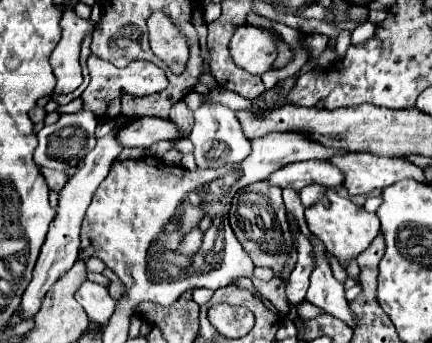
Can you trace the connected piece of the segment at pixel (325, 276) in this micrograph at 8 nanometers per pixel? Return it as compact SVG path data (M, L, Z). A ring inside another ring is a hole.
M311 235L309 243L313 247L313 263L315 263L315 267L313 267L313 273L309 277L311 285L309 285L309 291L307 291L305 299L315 303L317 307L327 311L329 315L341 319L349 327L353 327L355 315L349 311L349 303L345 299L343 285L333 277L325 245L321 245L317 235Z

